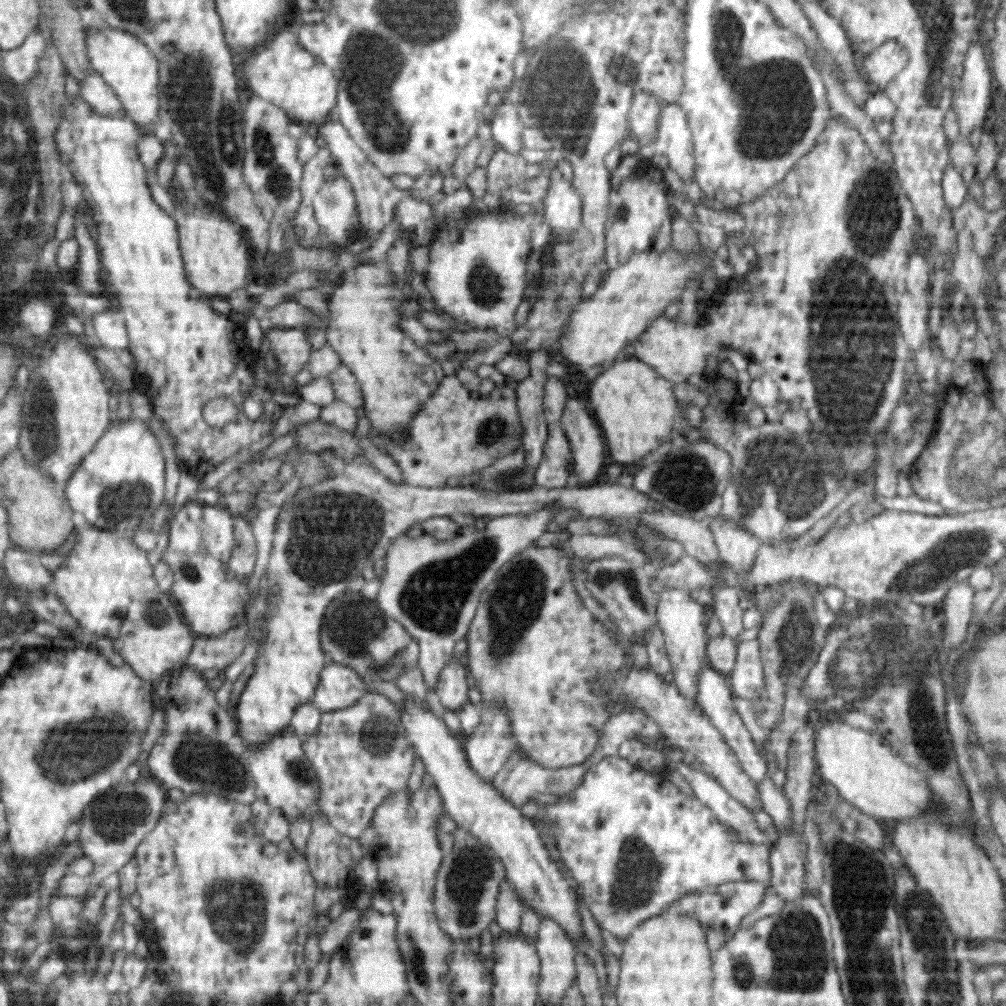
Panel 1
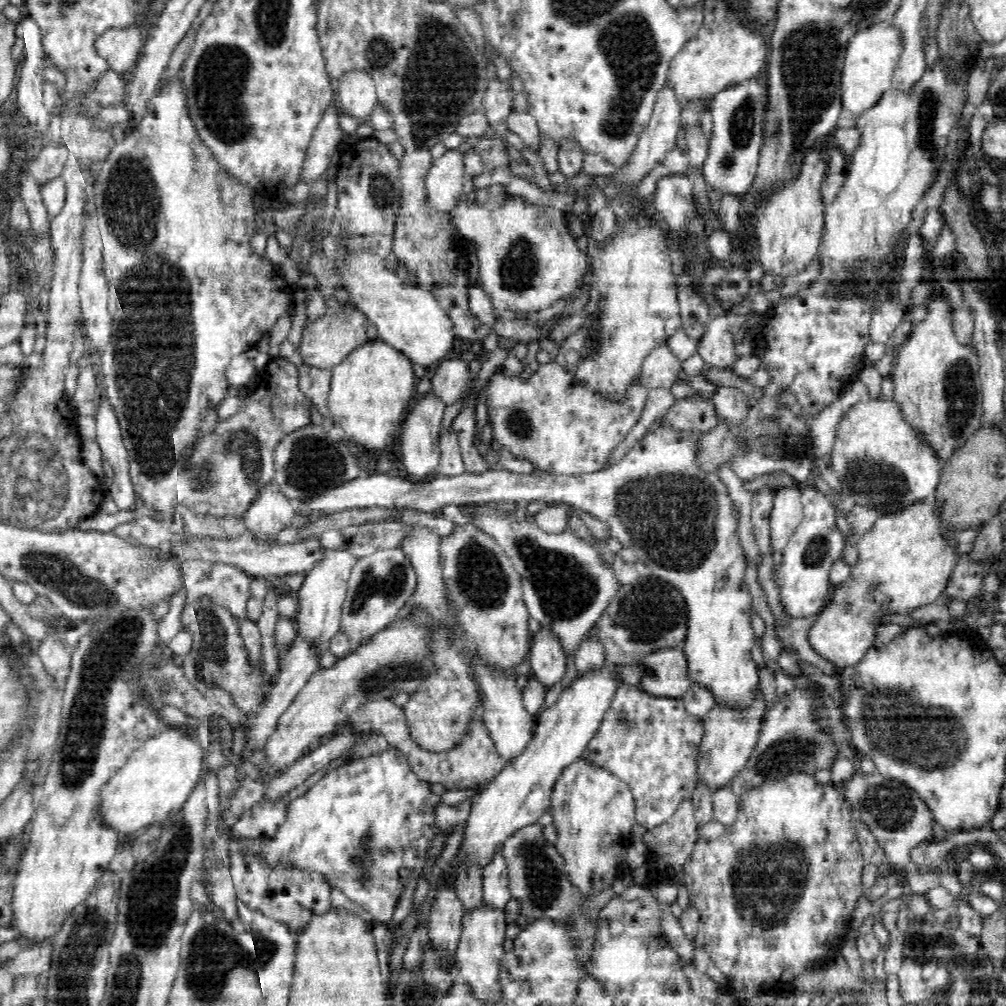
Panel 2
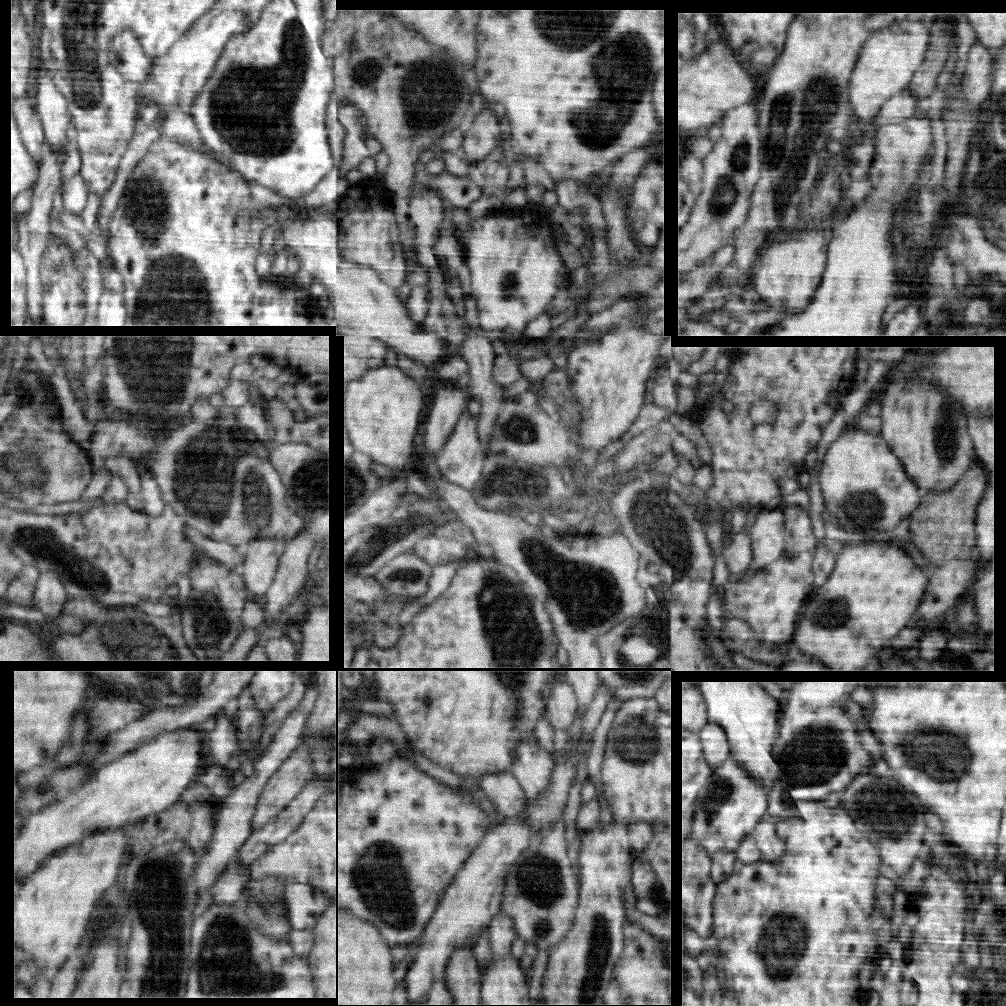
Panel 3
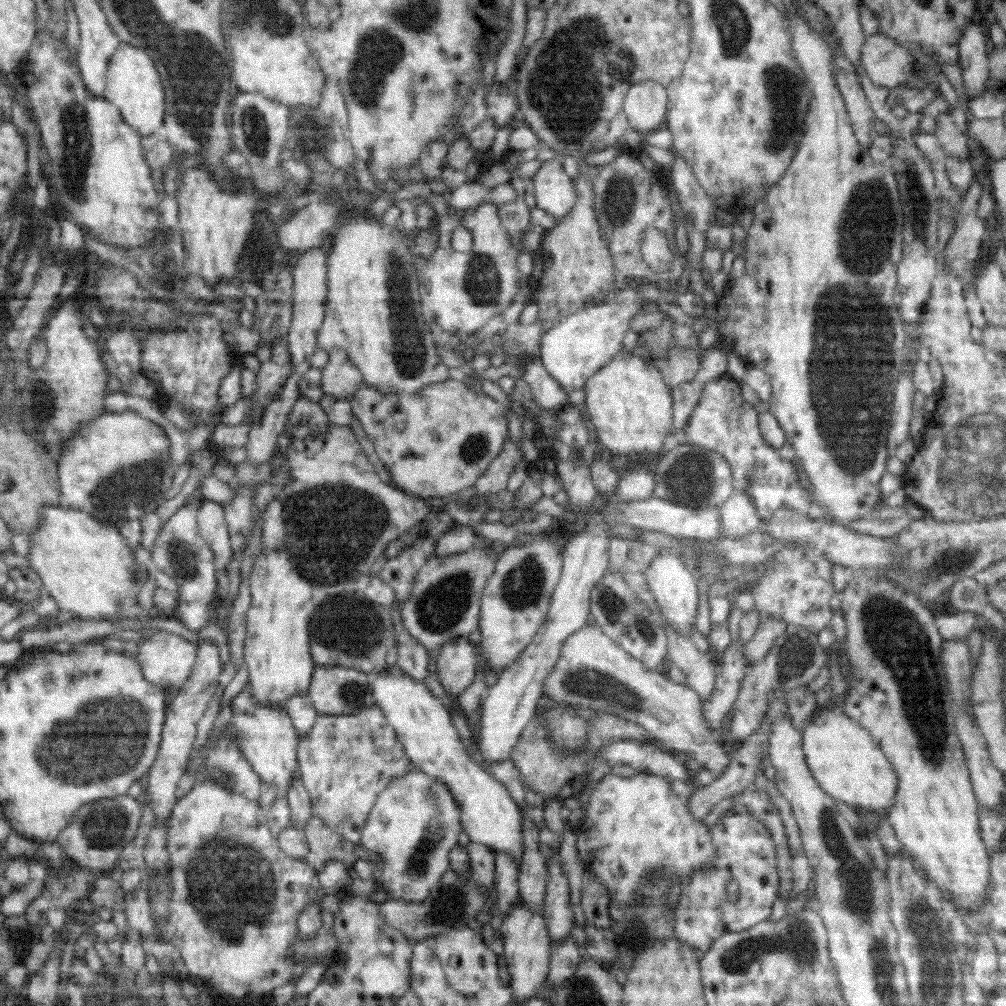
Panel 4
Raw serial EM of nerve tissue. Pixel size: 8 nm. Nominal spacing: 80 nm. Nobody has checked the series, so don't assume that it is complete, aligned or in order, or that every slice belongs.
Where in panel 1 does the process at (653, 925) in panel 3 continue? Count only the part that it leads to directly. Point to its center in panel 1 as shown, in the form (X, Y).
(337, 932)

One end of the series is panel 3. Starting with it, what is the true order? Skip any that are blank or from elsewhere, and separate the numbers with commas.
3, 1, 2, 4

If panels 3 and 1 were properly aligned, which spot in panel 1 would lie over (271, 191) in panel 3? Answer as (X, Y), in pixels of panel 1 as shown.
(750, 191)

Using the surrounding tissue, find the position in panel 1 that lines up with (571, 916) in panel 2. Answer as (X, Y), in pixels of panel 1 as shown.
(430, 931)

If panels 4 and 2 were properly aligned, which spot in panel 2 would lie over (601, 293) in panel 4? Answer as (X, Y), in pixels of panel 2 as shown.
(400, 278)

